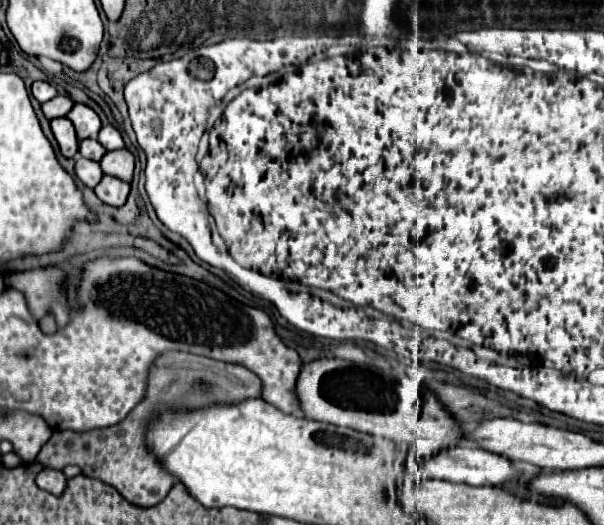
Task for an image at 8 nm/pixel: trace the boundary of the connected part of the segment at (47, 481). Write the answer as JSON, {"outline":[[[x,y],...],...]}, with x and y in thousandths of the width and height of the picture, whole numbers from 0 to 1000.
{"outline":[[[81,890],[68,893],[68,897],[65,897],[65,909],[61,909],[58,916],[61,916],[61,924],[65,924],[68,931],[78,931],[78,935],[94,939],[94,943],[104,939],[108,920],[111,920],[111,912],[108,912],[108,905],[104,905],[101,897],[81,893]]]}

